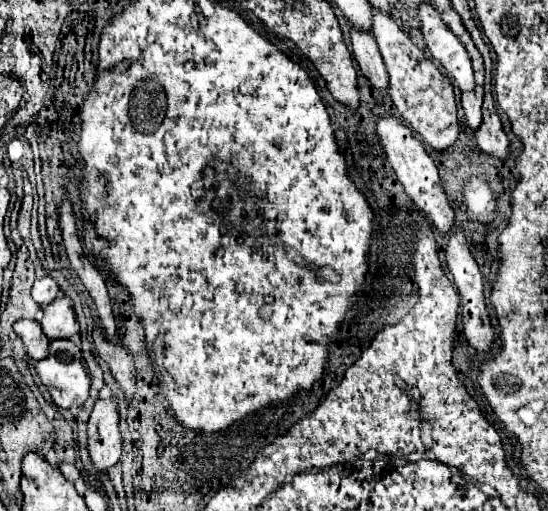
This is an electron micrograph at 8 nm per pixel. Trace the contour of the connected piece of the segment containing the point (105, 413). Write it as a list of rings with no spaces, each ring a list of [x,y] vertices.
[[[96,400],[88,420],[88,452],[100,472],[106,472],[120,460],[122,434],[116,400]]]

